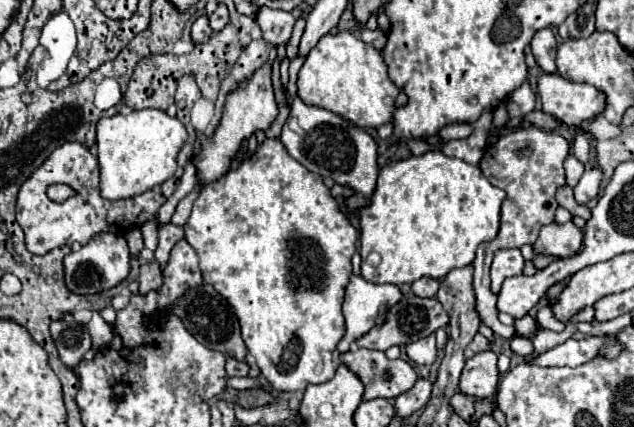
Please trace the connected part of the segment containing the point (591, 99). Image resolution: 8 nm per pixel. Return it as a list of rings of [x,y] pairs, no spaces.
[[[560,74],[538,78],[542,110],[568,126],[582,126],[598,118],[606,108],[606,94],[592,84],[576,84]]]

